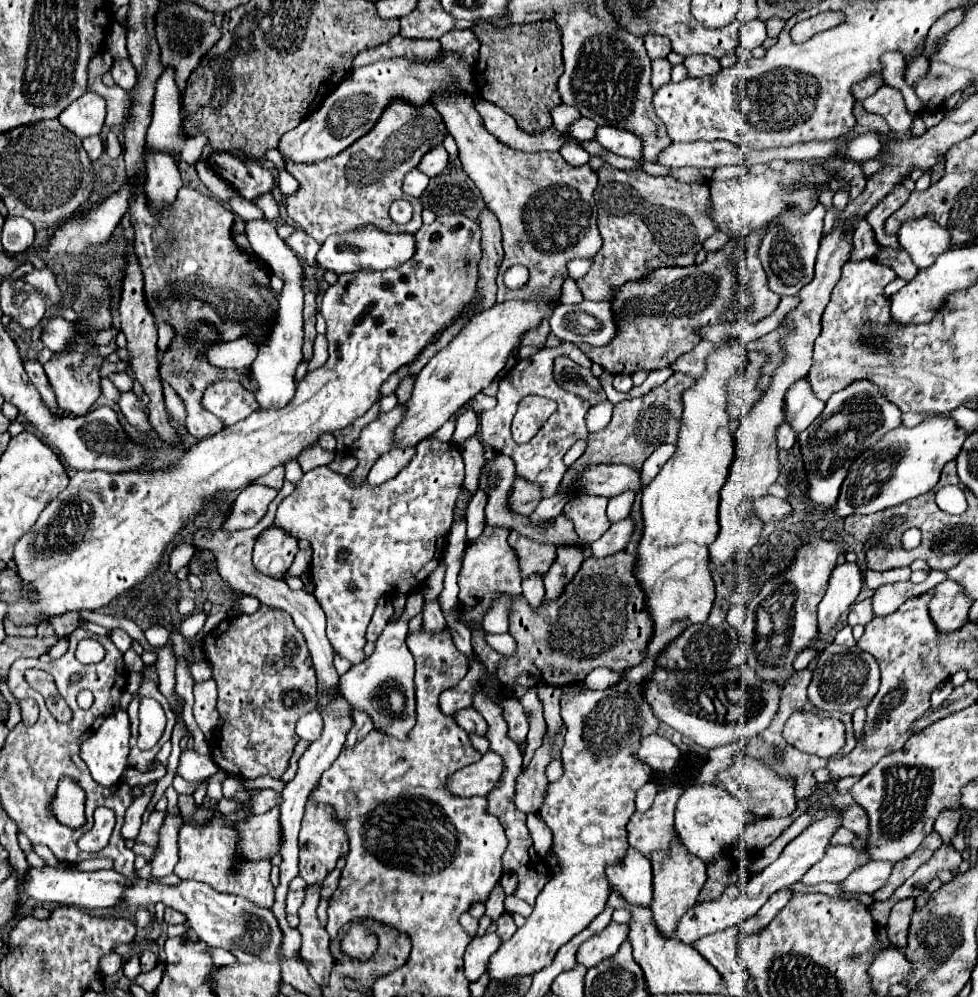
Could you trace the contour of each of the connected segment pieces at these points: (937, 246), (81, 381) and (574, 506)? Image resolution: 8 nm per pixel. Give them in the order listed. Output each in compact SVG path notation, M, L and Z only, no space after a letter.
M914 218L902 222L896 232L900 246L910 254L912 262L918 268L930 266L940 252L952 248L950 234L936 220L930 218Z
M76 340L66 352L62 354L56 354L50 362L44 364L44 370L46 370L46 376L48 376L48 382L56 394L56 404L60 410L64 412L70 412L72 416L84 416L92 404L98 400L100 396L100 376L98 374L90 374L92 368L98 368L102 358L94 356L88 352L88 340Z
M580 496L572 504L566 504L564 512L572 518L576 534L584 542L598 540L610 526L606 518L608 498L604 496Z

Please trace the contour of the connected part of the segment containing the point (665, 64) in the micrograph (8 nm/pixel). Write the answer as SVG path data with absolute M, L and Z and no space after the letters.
M666 58L652 62L652 88L654 90L658 90L670 82L670 70L672 70L672 66Z

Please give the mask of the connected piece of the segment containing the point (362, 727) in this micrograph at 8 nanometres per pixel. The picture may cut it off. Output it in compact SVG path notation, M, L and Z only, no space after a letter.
M352 712L354 724L346 736L344 748L354 748L356 742L360 742L370 730L372 730L372 720L368 720L368 716L364 716L364 712Z

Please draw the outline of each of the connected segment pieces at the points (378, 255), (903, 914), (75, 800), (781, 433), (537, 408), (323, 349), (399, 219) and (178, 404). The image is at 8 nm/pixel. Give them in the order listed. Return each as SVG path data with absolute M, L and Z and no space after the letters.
M364 228L356 234L342 234L342 236L330 236L318 250L316 254L316 262L326 268L332 270L336 274L340 272L356 272L360 268L376 268L376 270L384 270L384 268L394 268L400 266L404 260L408 260L408 256L412 256L414 252L414 240L412 234L386 234L382 230L376 228Z
M906 898L906 900L900 900L892 912L890 912L890 920L888 920L888 928L890 928L890 938L892 942L902 948L906 946L906 938L908 938L908 928L910 928L910 922L912 922L912 912L916 908L916 902L914 898Z
M60 780L56 800L52 802L56 818L70 828L78 828L86 822L84 818L84 790L72 780Z
M784 420L784 422L782 422L782 428L778 428L778 430L776 430L778 434L776 434L774 438L776 438L776 446L778 446L778 448L790 450L790 448L792 448L792 444L796 442L796 432L794 432L794 430L790 430L790 428L792 428L792 426L788 424L788 420Z
M526 396L518 404L518 412L514 414L512 420L512 436L518 444L528 442L540 426L556 412L556 402L550 398L540 398L540 396Z
M317 334L314 341L313 357L309 363L307 373L323 366L328 356L328 341L326 335Z
M398 200L390 208L390 216L396 224L408 224L412 218L412 206L408 204L408 200Z
M164 384L164 398L166 398L166 408L168 408L172 420L174 420L178 426L184 426L186 406L184 406L184 402L180 400L180 396L178 396L168 384Z

